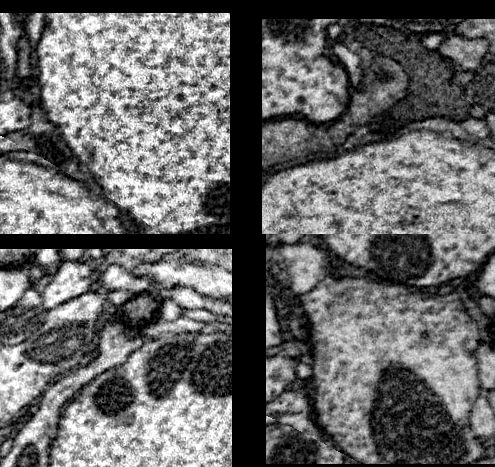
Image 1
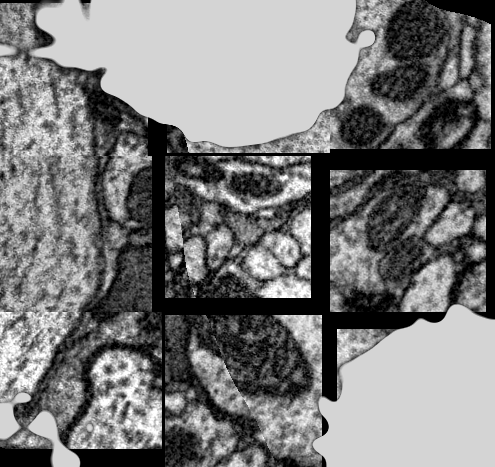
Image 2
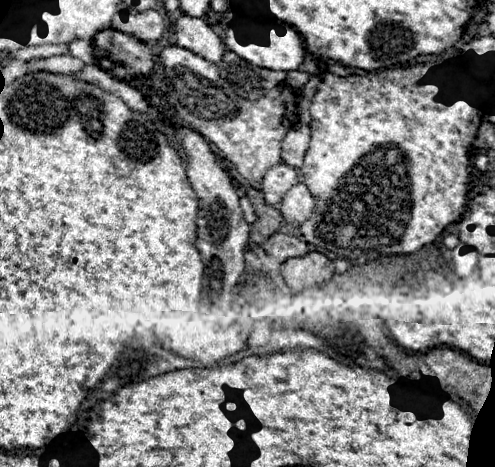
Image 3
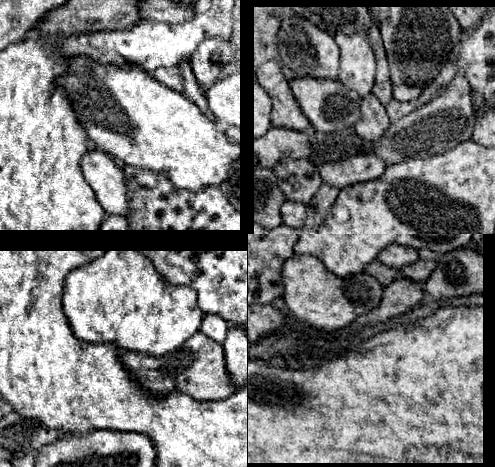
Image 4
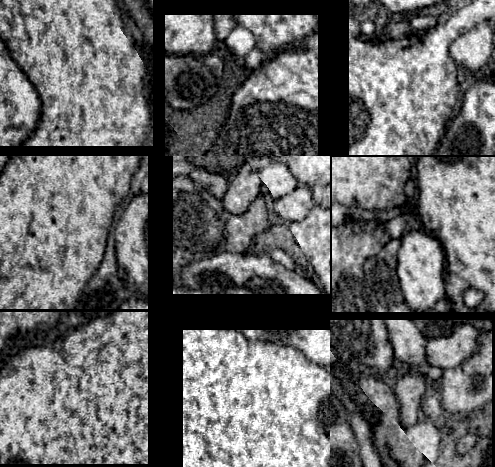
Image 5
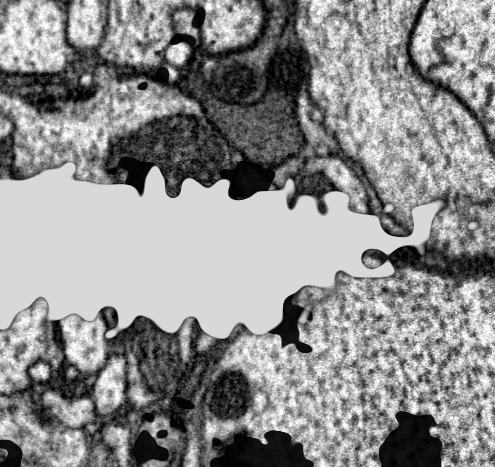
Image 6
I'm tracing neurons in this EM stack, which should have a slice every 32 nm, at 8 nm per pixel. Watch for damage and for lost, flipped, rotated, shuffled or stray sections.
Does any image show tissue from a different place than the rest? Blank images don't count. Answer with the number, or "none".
4

